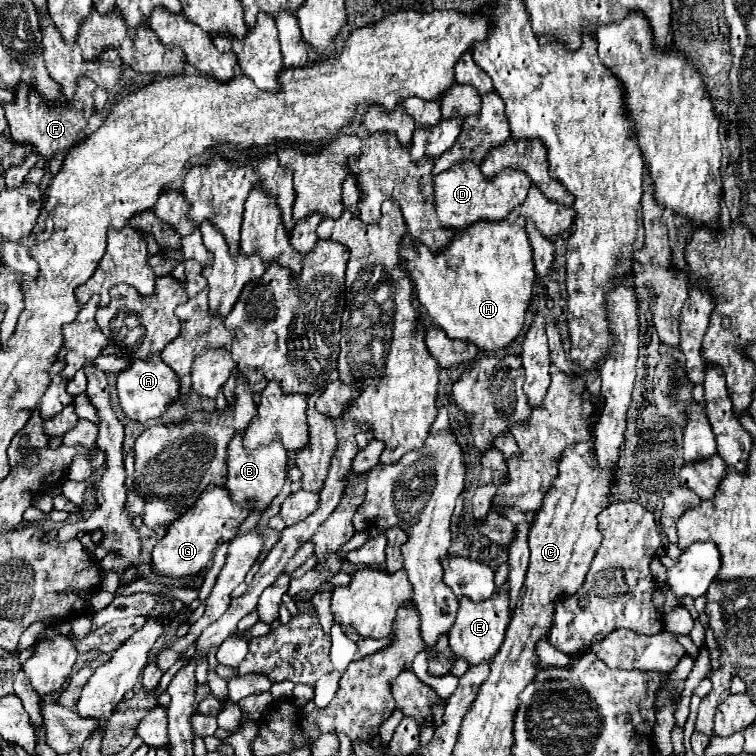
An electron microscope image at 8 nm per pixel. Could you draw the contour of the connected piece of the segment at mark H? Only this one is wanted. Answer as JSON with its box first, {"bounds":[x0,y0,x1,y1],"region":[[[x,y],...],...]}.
{"bounds":[400,221,536,353],"region":[[[480,221],[472,225],[468,231],[458,233],[450,241],[450,245],[438,253],[434,253],[428,245],[412,245],[406,241],[406,237],[402,237],[400,267],[412,279],[416,299],[420,301],[420,305],[428,311],[434,323],[446,331],[448,337],[472,341],[478,349],[492,353],[496,349],[504,349],[506,345],[510,345],[522,331],[526,309],[532,297],[532,283],[536,277],[532,249],[524,227],[508,221]]]}

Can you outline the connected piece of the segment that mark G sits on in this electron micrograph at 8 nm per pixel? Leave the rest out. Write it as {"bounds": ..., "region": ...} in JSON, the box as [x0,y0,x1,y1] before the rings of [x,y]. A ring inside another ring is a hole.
{"bounds":[152,485,250,577],"region":[[[208,485],[208,489],[204,489],[198,501],[168,527],[166,537],[158,541],[152,553],[154,573],[160,577],[186,577],[200,573],[212,561],[216,547],[226,541],[232,541],[238,535],[238,529],[250,515],[250,511],[250,501],[238,505],[230,499],[228,489],[224,485]]]}

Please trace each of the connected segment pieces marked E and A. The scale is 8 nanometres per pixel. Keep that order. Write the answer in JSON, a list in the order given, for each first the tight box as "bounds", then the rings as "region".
[{"bounds":[448,583,510,665],"region":[[[504,583],[500,589],[494,589],[492,597],[486,601],[474,603],[468,597],[460,599],[460,607],[458,607],[456,621],[452,625],[452,633],[448,633],[450,649],[458,659],[466,659],[470,665],[476,665],[476,663],[480,663],[484,659],[492,659],[496,655],[496,649],[500,649],[506,627],[510,623],[508,591],[510,591],[510,587],[508,587],[508,583]]]},{"bounds":[116,355,180,423],"region":[[[150,355],[148,359],[134,359],[132,365],[122,371],[118,375],[116,381],[116,389],[118,389],[118,399],[120,399],[120,407],[124,409],[126,417],[132,421],[140,421],[146,423],[150,419],[160,417],[170,403],[176,401],[176,397],[180,395],[180,379],[176,377],[176,373],[160,359],[160,355]]]}]

